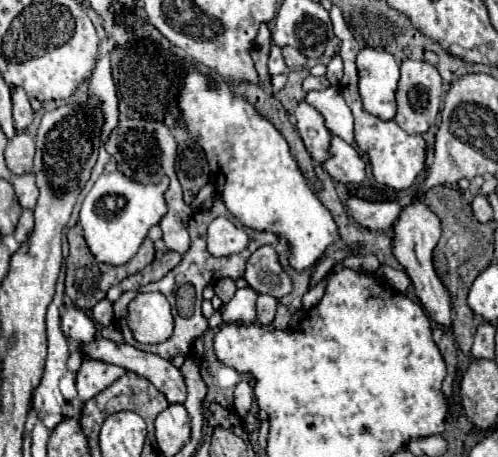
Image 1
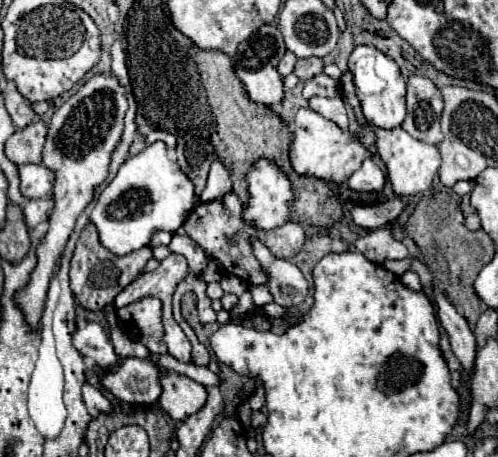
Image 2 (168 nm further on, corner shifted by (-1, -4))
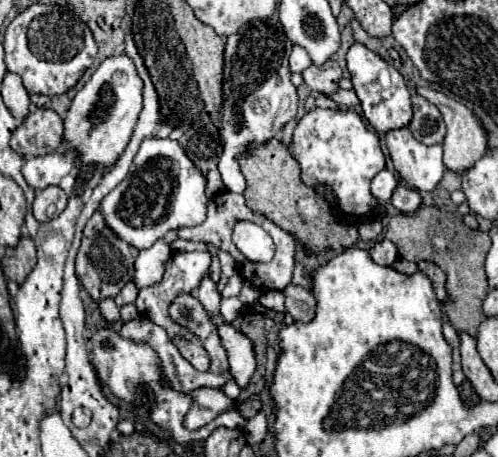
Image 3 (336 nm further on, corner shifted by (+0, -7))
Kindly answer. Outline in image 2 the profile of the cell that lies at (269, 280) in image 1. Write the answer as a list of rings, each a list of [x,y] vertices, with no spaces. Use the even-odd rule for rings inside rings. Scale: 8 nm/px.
[[[253,240],[253,254],[267,274],[265,286],[269,288],[273,300],[285,308],[299,306],[307,294],[307,280],[303,278],[301,270],[289,260],[273,256],[259,240]]]

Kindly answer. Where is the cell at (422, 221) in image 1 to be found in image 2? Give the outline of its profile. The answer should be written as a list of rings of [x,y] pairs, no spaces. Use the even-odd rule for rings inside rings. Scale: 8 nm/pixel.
[[[435,292],[433,294],[433,302],[437,306],[437,318],[439,324],[445,328],[445,332],[449,334],[449,342],[453,348],[453,354],[457,356],[457,360],[463,364],[465,370],[473,368],[473,360],[477,354],[475,348],[475,336],[469,330],[467,320],[457,312],[457,308],[449,302],[449,298],[445,296],[445,292]]]

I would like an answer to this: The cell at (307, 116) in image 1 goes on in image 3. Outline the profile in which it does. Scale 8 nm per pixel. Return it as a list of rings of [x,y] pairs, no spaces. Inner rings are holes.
[[[312,109],[306,113],[294,129],[290,153],[302,169],[302,181],[308,187],[330,185],[346,217],[368,215],[378,205],[378,199],[370,191],[370,181],[386,167],[386,157],[380,149],[378,135],[354,109]]]

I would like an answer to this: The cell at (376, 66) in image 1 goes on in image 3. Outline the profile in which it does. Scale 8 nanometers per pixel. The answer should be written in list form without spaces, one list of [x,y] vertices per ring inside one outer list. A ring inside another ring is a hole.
[[[354,43],[348,49],[346,61],[348,61],[348,71],[352,75],[354,91],[362,101],[362,111],[368,123],[380,133],[408,127],[408,123],[412,121],[412,103],[410,103],[410,91],[402,75],[394,67],[390,67],[384,59],[380,59],[380,55],[366,49],[362,43]]]

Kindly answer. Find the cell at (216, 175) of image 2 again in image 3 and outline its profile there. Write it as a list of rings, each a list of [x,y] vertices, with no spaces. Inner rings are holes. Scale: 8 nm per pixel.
[[[278,17],[256,19],[240,27],[236,39],[228,35],[224,51],[224,83],[222,83],[222,115],[220,133],[224,137],[224,153],[220,157],[218,169],[226,189],[234,193],[244,193],[246,179],[240,171],[238,159],[250,155],[250,147],[266,143],[276,137],[276,133],[296,117],[298,95],[290,81],[288,57],[292,51],[292,41],[284,35]]]

